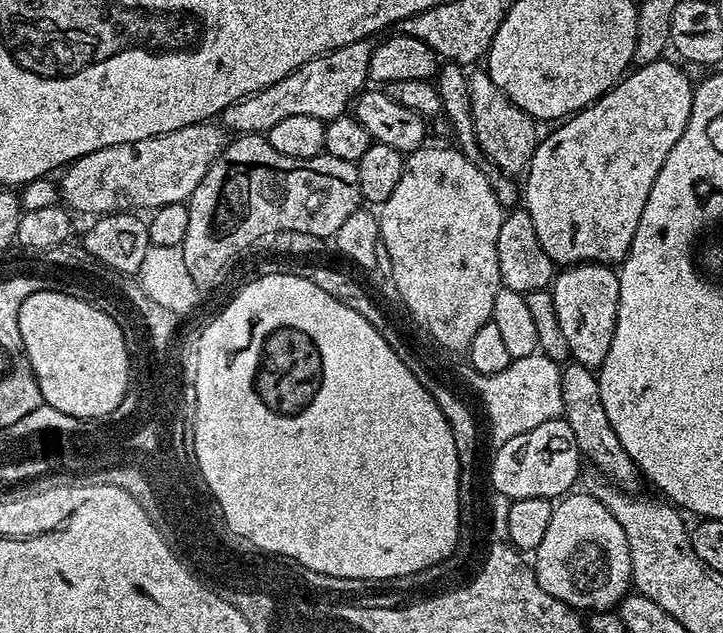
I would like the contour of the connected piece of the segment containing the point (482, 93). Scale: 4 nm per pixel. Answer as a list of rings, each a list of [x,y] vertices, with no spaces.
[[[486,70],[476,73],[473,71],[468,81],[470,82],[470,110],[474,122],[474,134],[478,138],[483,159],[485,161],[488,159],[487,163],[499,168],[501,172],[523,173],[531,164],[532,155],[538,143],[537,121],[518,106],[514,106],[514,102],[510,102],[510,98],[506,98],[506,94],[502,94],[502,90],[494,86]]]

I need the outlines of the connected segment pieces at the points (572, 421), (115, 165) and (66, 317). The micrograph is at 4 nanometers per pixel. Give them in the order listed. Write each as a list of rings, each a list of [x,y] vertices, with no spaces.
[[[568,362],[560,369],[562,384],[562,419],[574,430],[574,438],[578,438],[580,455],[597,468],[601,477],[607,478],[613,484],[619,484],[625,490],[635,489],[638,481],[636,463],[626,454],[622,442],[618,442],[618,434],[610,426],[606,418],[606,406],[602,406],[600,381],[593,369],[575,362]]]
[[[205,122],[182,126],[182,130],[154,138],[142,138],[133,144],[106,146],[80,156],[63,169],[58,196],[73,213],[85,212],[91,218],[131,208],[155,210],[167,204],[183,204],[194,194],[206,170],[220,157],[225,143],[225,129],[219,123]]]
[[[35,292],[30,294],[30,298],[26,298],[26,302],[22,302],[22,306],[18,310],[18,330],[22,334],[23,348],[28,355],[27,365],[32,368],[32,372],[36,376],[36,381],[40,387],[40,398],[45,405],[53,407],[54,410],[60,410],[62,414],[72,415],[74,419],[81,422],[87,420],[96,420],[99,416],[111,417],[116,407],[122,402],[124,396],[128,392],[129,382],[129,357],[127,344],[123,338],[123,331],[120,328],[120,323],[113,316],[104,313],[103,310],[89,306],[85,300],[64,300],[66,299],[63,292]]]

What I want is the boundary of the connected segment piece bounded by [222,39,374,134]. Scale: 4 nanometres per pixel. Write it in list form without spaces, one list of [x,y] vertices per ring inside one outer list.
[[[371,39],[359,40],[350,42],[350,46],[338,46],[332,52],[323,52],[320,56],[315,56],[310,62],[306,62],[290,74],[286,74],[286,78],[278,78],[278,82],[226,106],[226,110],[222,114],[223,127],[232,134],[266,134],[270,130],[270,126],[276,125],[277,122],[283,122],[285,118],[290,118],[290,114],[306,114],[310,118],[318,118],[325,122],[333,120],[335,116],[345,115],[353,107],[356,97],[365,91],[366,85],[369,83],[368,67],[373,47]]]

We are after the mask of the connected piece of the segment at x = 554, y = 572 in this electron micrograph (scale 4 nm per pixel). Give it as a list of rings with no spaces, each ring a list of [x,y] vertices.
[[[586,490],[573,491],[553,507],[550,526],[534,553],[534,567],[546,594],[554,594],[554,598],[584,614],[615,609],[632,583],[626,530]]]

